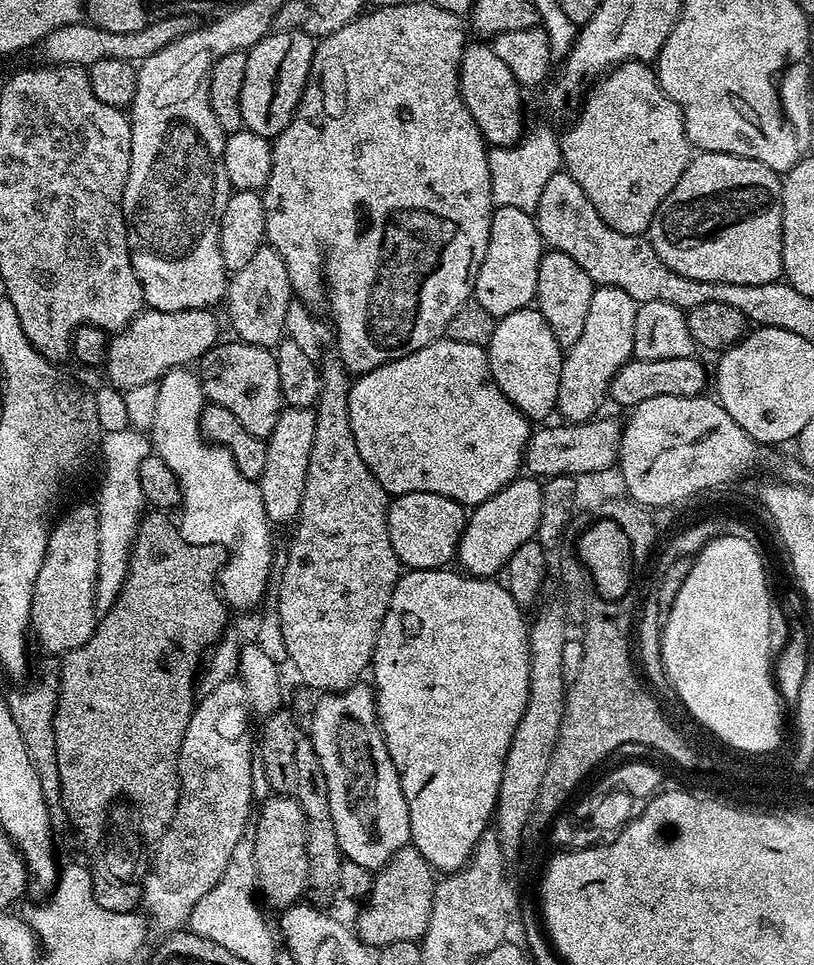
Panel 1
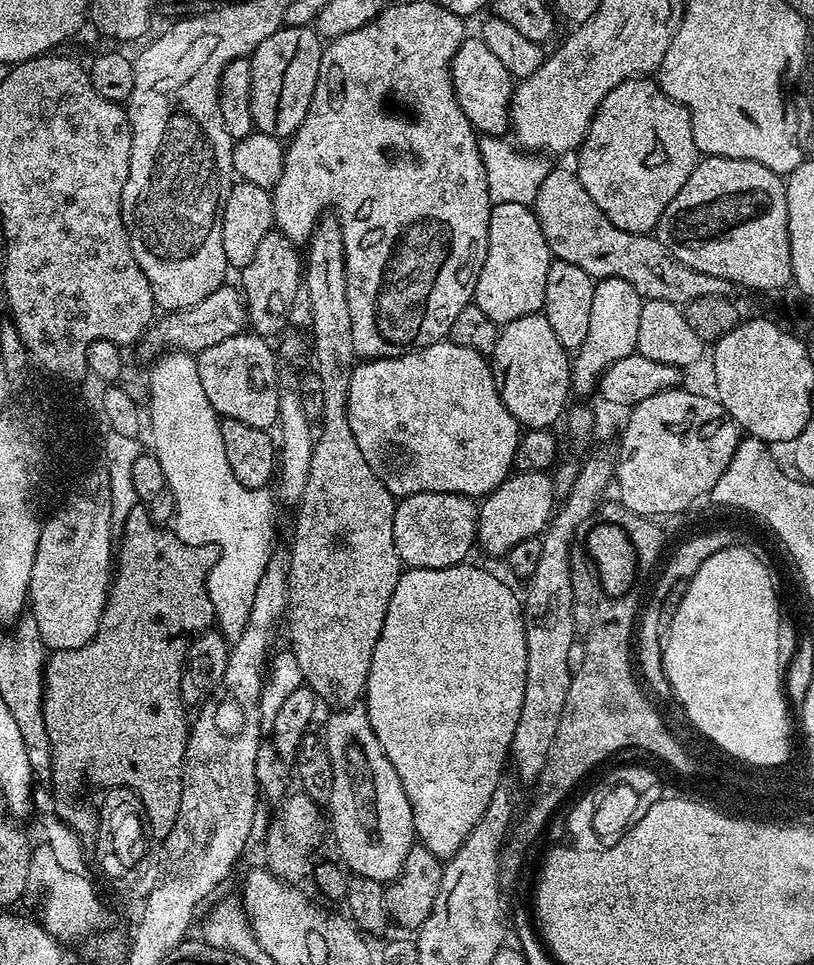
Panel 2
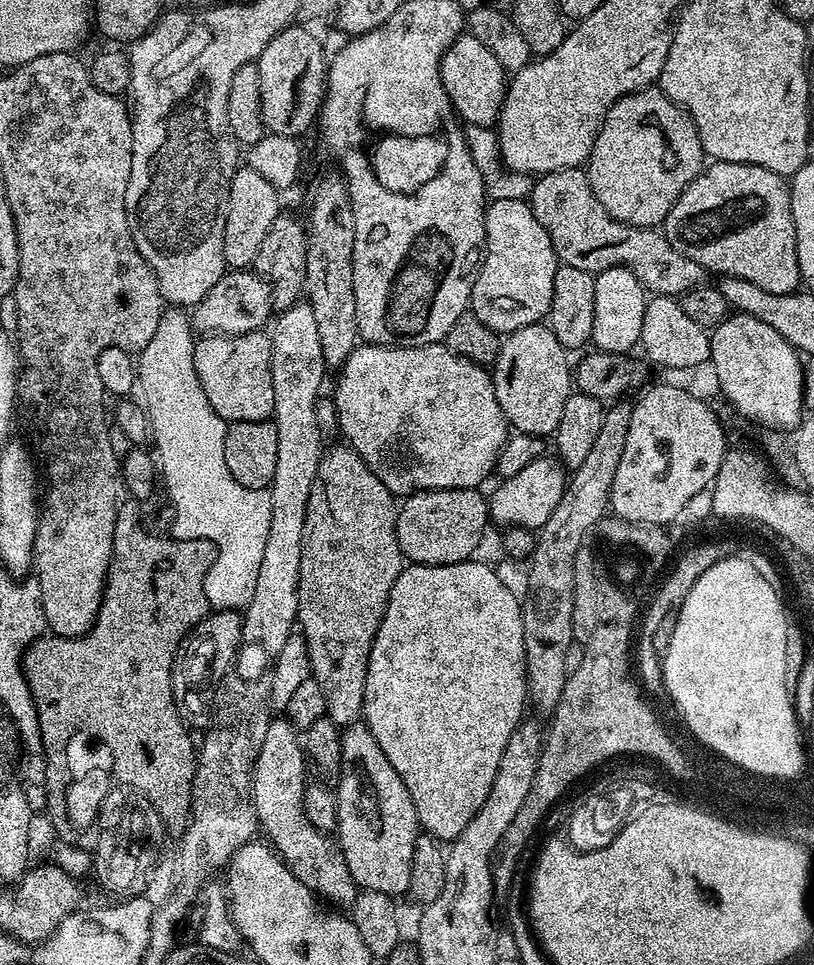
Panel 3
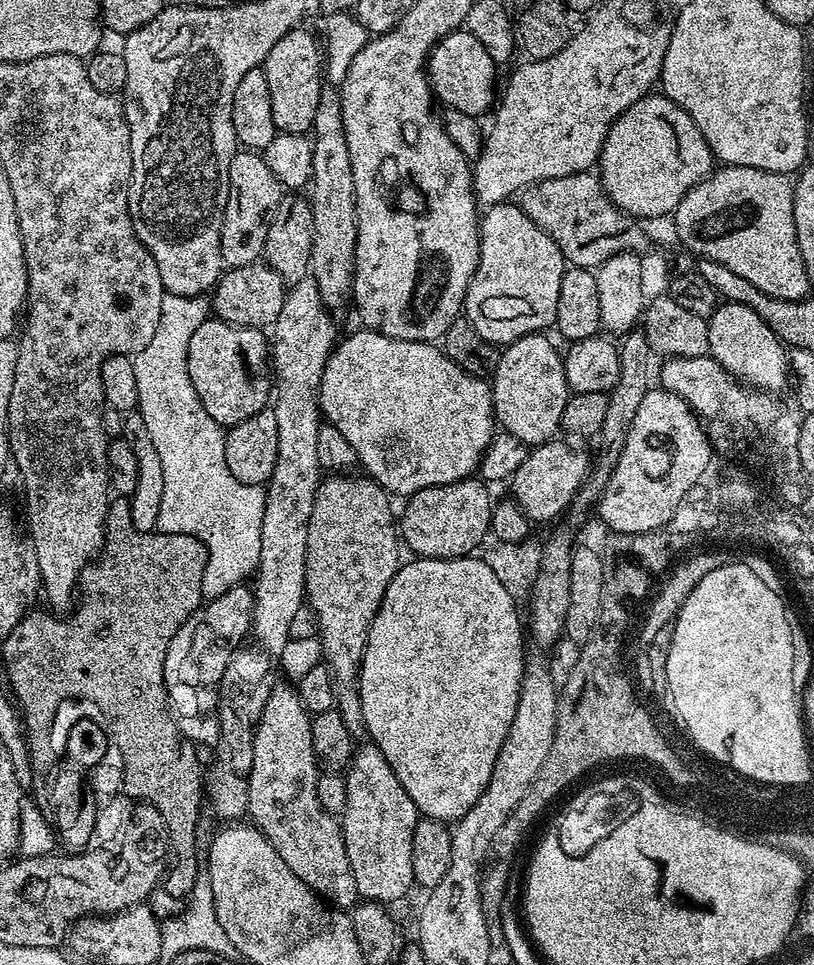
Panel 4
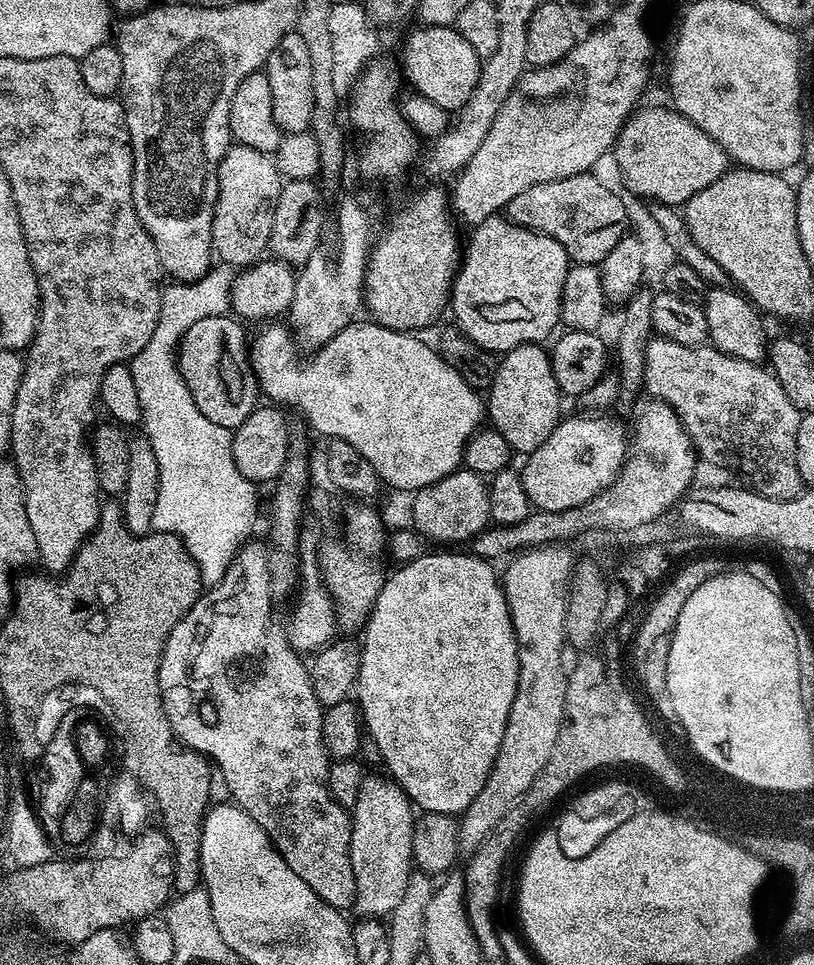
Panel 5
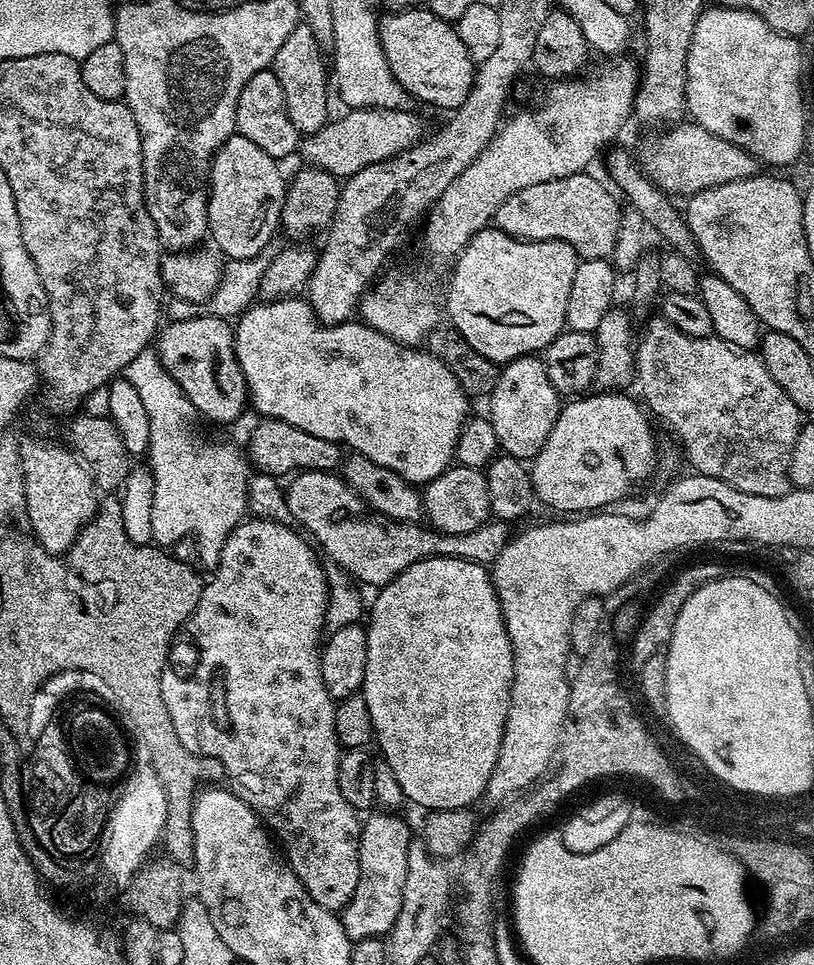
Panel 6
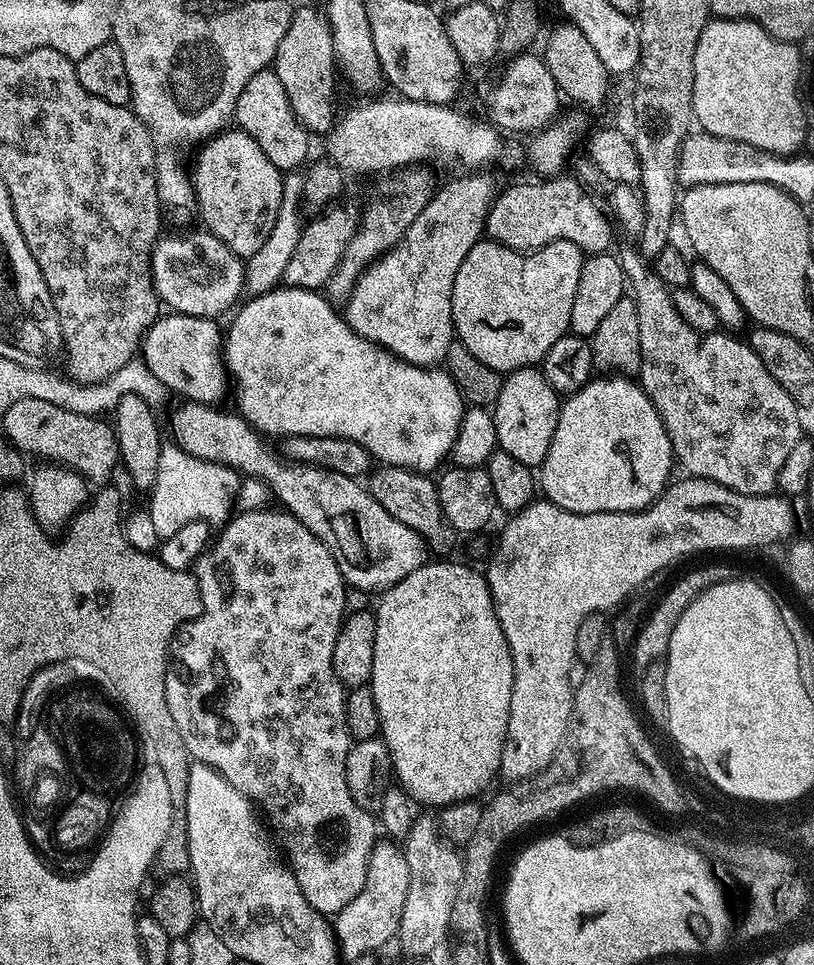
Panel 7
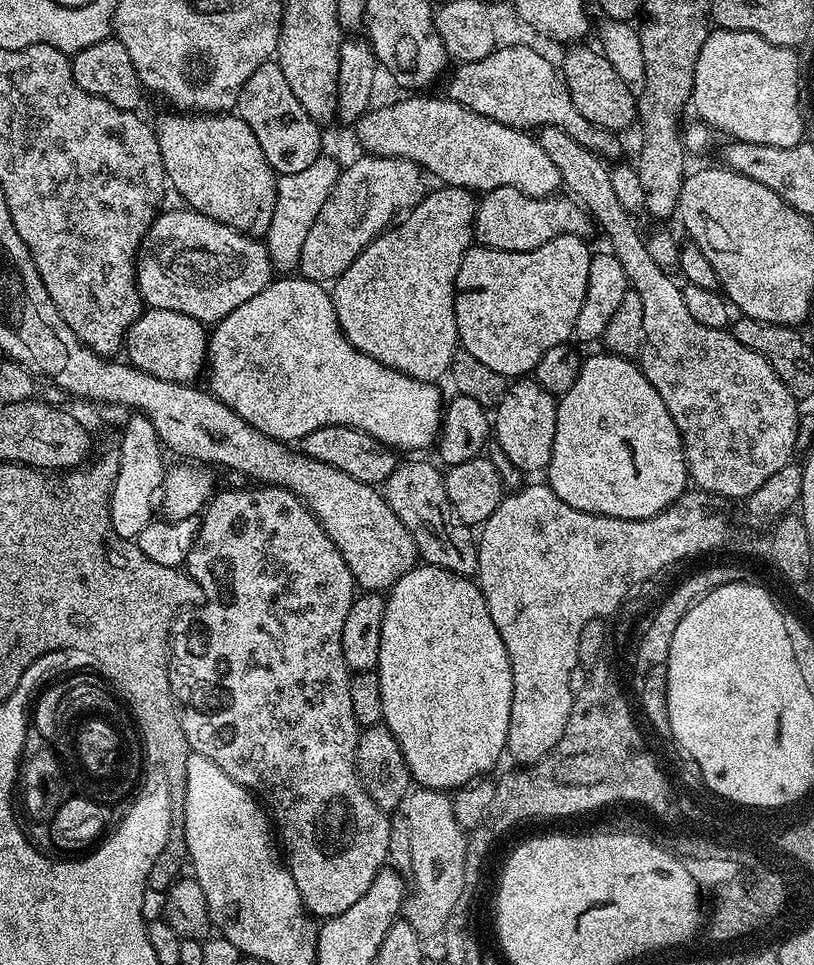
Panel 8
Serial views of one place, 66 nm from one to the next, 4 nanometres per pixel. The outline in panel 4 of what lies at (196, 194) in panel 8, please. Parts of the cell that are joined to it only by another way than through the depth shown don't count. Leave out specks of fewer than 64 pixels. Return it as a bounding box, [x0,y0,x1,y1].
[220,150,282,268]

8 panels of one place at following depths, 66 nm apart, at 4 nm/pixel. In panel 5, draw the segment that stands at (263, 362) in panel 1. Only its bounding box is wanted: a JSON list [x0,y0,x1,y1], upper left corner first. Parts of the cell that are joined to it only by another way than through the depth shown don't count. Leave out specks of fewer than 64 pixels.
[177,315,259,431]

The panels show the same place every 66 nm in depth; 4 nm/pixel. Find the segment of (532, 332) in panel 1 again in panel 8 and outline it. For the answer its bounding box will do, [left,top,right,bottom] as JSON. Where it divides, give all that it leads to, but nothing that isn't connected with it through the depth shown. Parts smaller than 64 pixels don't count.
[494,378,558,474]

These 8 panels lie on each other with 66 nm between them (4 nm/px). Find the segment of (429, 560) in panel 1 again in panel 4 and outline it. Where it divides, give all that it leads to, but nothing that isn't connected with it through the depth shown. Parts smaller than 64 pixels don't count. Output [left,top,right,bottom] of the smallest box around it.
[398,478,494,560]

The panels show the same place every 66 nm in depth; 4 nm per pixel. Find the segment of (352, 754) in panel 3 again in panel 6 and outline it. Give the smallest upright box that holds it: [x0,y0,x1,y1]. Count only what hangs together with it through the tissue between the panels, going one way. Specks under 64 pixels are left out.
[342,811,414,941]

